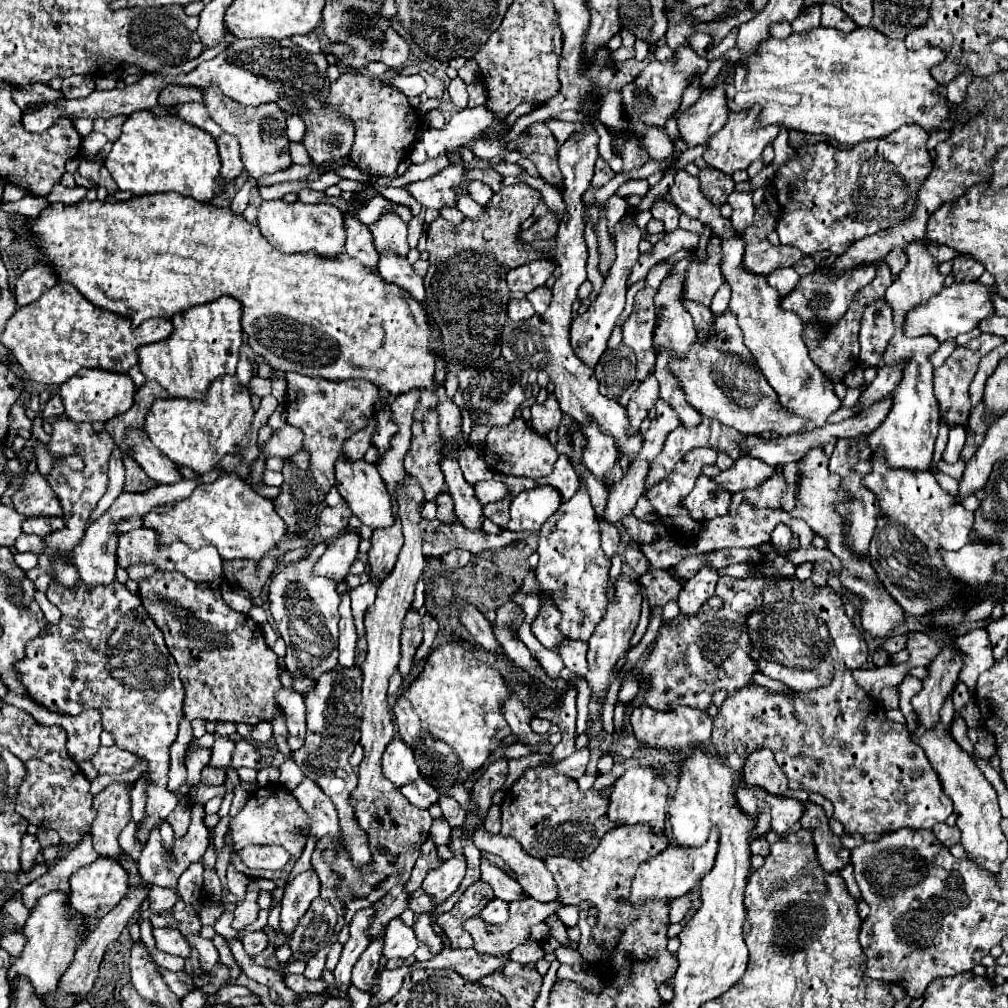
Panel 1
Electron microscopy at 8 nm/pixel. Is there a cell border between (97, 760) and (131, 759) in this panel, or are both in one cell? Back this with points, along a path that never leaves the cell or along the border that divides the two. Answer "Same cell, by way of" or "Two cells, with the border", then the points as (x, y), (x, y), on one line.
Same cell, by way of (112, 758)

